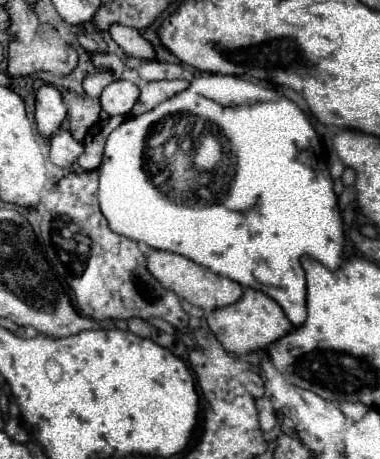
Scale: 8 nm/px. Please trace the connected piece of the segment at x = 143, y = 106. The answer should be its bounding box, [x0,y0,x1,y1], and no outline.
[131,80,189,114]

